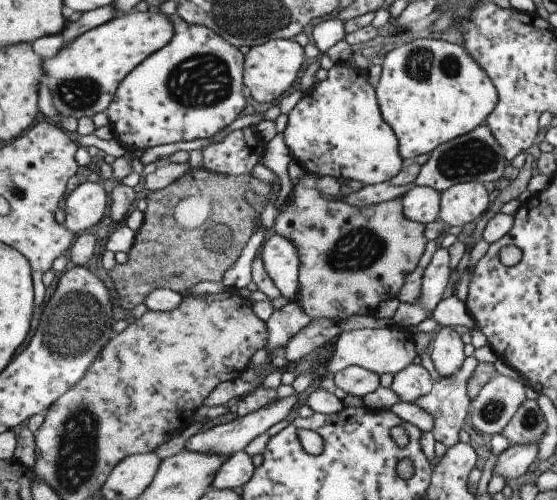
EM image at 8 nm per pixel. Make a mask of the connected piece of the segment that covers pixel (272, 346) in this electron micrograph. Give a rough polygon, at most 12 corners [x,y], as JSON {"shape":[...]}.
{"shape":[[295,302],[273,310],[265,322],[269,351],[282,351],[311,318]]}

